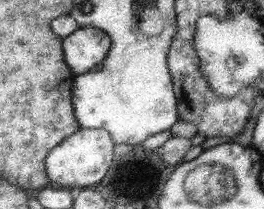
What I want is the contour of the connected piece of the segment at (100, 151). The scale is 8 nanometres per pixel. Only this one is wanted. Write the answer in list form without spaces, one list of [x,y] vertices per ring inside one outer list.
[[[80,128],[77,133],[65,138],[47,158],[49,181],[63,187],[89,187],[99,183],[113,163],[112,135],[104,129]]]

